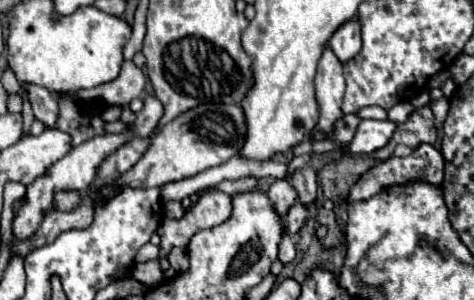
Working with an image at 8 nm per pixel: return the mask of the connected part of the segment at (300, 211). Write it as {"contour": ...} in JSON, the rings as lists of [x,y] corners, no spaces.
{"contour":[[[302,202],[294,204],[294,206],[288,210],[288,214],[286,214],[286,230],[288,230],[290,234],[296,234],[296,232],[302,228],[306,216],[308,216],[308,208],[306,208]]]}

